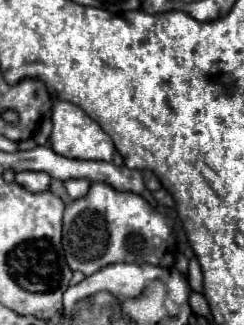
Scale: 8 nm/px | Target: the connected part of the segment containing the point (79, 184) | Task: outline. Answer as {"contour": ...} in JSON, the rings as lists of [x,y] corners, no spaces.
{"contour":[[[68,179],[68,181],[64,181],[64,187],[66,187],[70,199],[80,199],[80,197],[84,197],[84,195],[88,193],[90,185],[92,185],[90,179]]]}

